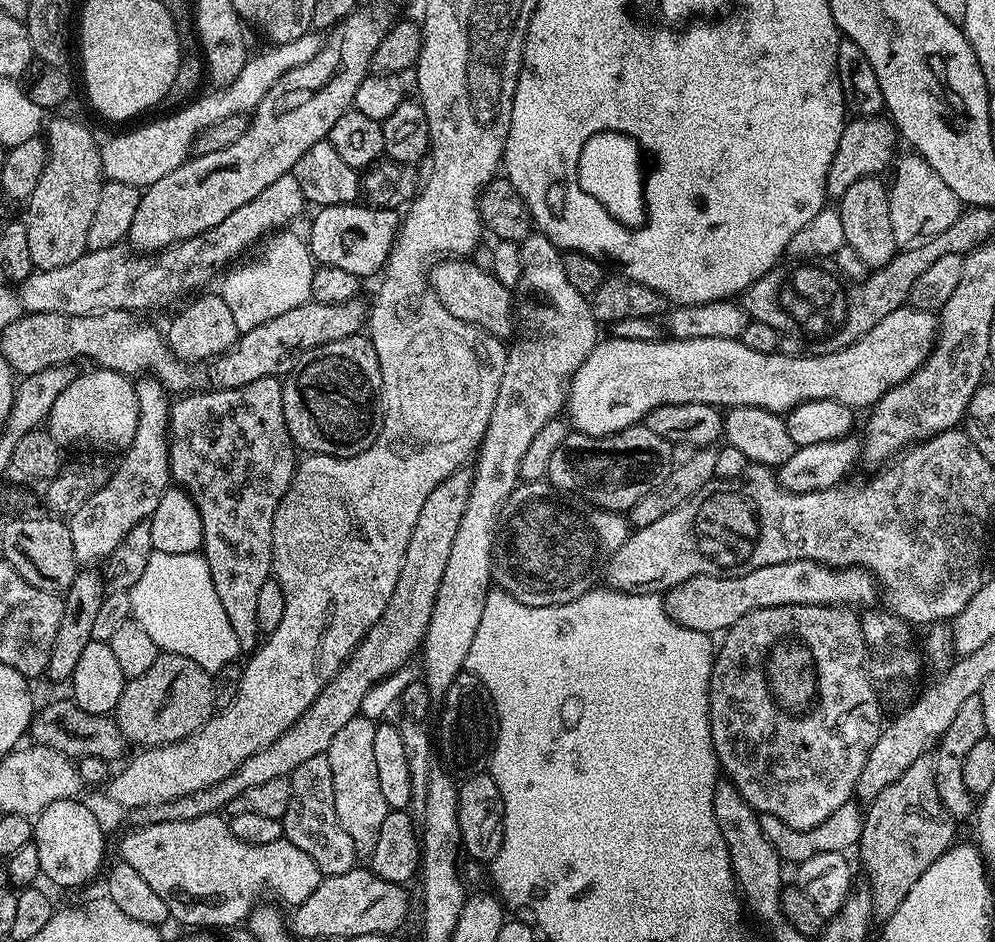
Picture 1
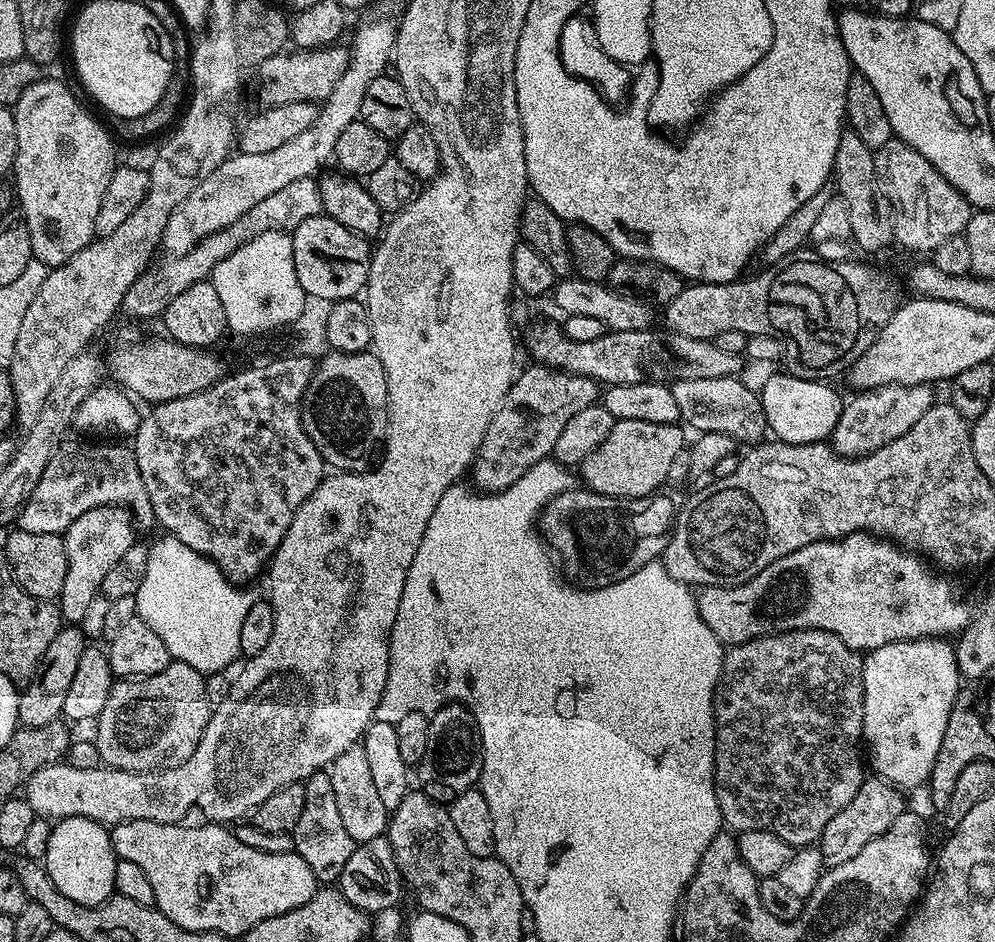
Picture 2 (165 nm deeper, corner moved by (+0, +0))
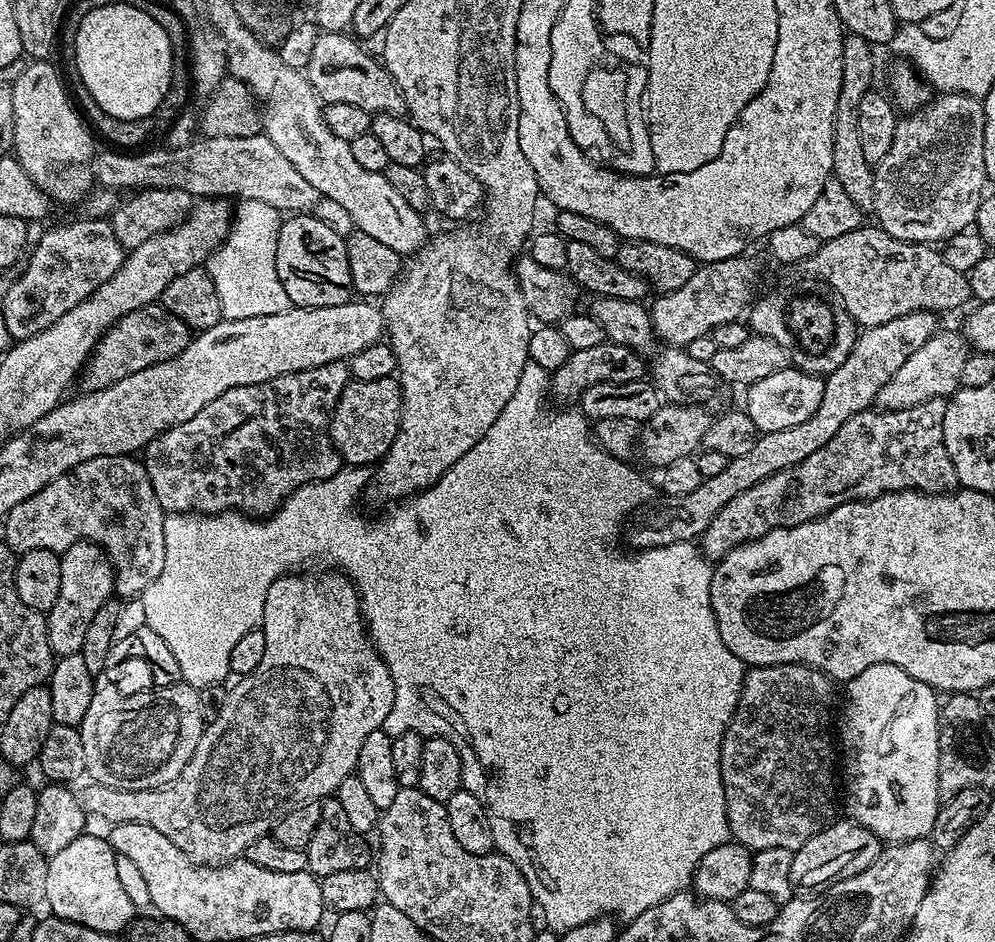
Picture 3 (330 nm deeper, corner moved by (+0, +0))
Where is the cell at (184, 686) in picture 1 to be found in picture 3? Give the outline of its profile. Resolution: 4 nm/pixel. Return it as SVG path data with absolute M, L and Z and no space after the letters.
M183 682L149 689L149 692L132 692L129 696L116 688L97 687L93 691L86 718L82 718L78 727L86 753L87 775L92 776L95 783L114 786L118 790L160 788L177 780L190 762L206 727L199 691Z

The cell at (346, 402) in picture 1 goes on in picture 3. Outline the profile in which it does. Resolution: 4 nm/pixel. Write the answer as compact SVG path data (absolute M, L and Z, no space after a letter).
M387 376L378 378L378 382L352 380L342 390L335 410L330 413L328 433L345 465L376 466L390 450L400 429L401 418L402 390L399 379Z

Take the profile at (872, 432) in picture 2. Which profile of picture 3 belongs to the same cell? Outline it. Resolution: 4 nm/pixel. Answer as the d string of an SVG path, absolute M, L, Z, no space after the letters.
M938 330L926 343L918 346L918 350L914 350L914 354L910 354L906 363L895 372L894 378L890 378L890 382L878 390L875 407L889 412L918 406L930 398L951 398L961 388L962 365L970 355L965 337L956 332Z

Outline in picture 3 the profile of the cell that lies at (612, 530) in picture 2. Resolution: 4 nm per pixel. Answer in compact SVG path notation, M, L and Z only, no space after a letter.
M915 312L914 314L902 314L902 318L893 318L890 322L882 322L882 326L863 329L857 335L846 362L842 362L842 366L838 366L838 370L834 370L826 377L822 390L822 402L818 405L818 410L814 410L814 414L810 414L810 418L806 418L806 422L801 422L798 426L790 426L790 430L774 430L761 434L747 454L729 460L726 469L716 477L704 480L699 484L698 490L694 494L684 498L684 513L677 520L668 520L665 524L648 524L645 528L632 528L629 532L627 529L626 540L628 536L629 542L633 544L631 547L639 550L641 548L656 548L660 544L674 544L677 540L691 541L693 538L703 535L714 515L718 514L731 499L738 497L745 490L750 490L750 486L758 486L758 482L770 478L776 472L786 470L790 466L798 466L798 462L806 462L806 458L810 458L810 454L822 450L822 446L826 446L826 442L830 442L830 438L834 438L834 434L838 434L838 430L842 430L842 426L846 426L846 422L850 422L850 418L854 418L854 414L869 411L875 405L878 390L882 390L882 386L886 386L886 382L890 382L890 378L894 378L895 372L906 363L906 358L910 358L910 354L914 354L914 350L918 350L918 346L922 346L938 331L936 320L938 320L938 316L935 312Z

